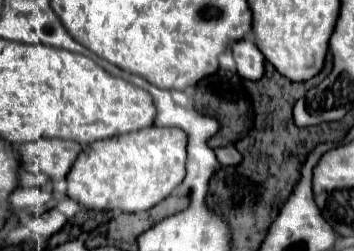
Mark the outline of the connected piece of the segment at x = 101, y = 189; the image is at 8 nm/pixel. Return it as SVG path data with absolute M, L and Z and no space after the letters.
M142 128L88 144L66 174L66 194L90 210L144 212L170 196L182 182L186 162L186 132L180 128Z

